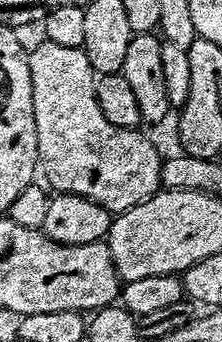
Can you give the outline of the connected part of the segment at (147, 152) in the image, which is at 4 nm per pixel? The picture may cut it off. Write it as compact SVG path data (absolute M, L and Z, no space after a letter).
M44 41L35 50L28 53L30 59L30 74L32 75L32 107L36 119L36 139L38 140L38 160L40 162L41 176L50 184L55 194L71 193L77 197L83 197L89 201L95 201L100 207L104 207L111 215L117 215L144 203L152 194L159 192L162 183L163 154L158 154L158 149L138 129L117 129L108 119L104 119L104 111L100 111L100 103L96 103L97 87L96 74L92 63L88 63L88 55L83 49L76 47L60 47L60 43Z

